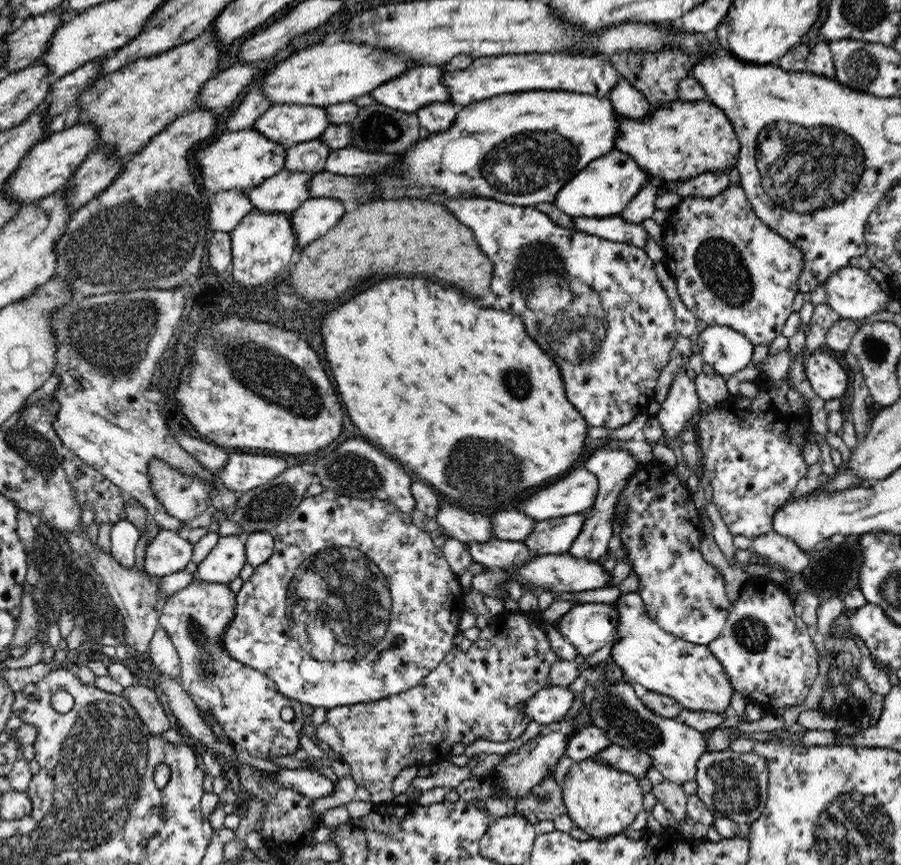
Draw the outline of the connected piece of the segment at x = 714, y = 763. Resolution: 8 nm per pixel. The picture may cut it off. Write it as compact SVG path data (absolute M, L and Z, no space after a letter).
M732 750L706 752L696 762L697 791L695 795L705 804L715 819L728 818L738 825L755 822L764 811L767 804L767 784L769 772L766 759L757 753L742 754Z

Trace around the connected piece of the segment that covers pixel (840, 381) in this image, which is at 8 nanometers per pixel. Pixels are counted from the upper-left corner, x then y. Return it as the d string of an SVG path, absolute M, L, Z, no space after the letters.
M814 352L806 358L804 370L813 391L825 401L841 397L848 390L846 370L826 352Z

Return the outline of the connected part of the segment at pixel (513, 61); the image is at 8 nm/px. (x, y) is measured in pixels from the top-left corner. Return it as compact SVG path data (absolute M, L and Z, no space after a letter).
M528 53L475 58L464 70L442 72L444 85L452 95L452 104L468 106L500 94L528 92L528 90L554 90L594 94L606 97L622 76L608 59L601 56L568 55L563 53Z

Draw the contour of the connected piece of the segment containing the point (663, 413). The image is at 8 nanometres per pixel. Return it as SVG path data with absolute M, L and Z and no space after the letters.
M682 368L673 380L668 396L661 403L655 415L658 418L664 437L676 436L686 428L690 428L700 416L705 405L698 396L694 380Z

